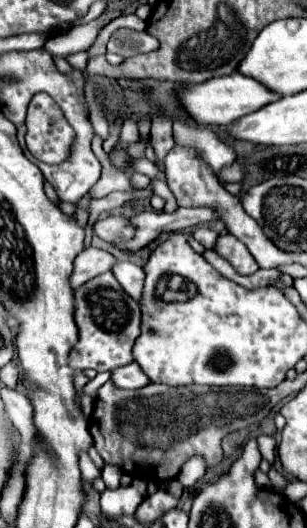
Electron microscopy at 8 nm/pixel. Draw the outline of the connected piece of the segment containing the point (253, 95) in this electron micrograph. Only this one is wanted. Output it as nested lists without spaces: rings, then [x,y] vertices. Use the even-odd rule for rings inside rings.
[[[233,73],[233,75],[227,75],[227,77],[209,79],[209,81],[201,83],[201,85],[189,85],[189,87],[183,89],[181,99],[183,99],[183,107],[189,111],[189,115],[199,125],[217,127],[217,125],[231,125],[239,117],[249,115],[255,109],[261,109],[263,105],[279,101],[281,95],[273,93],[271,89],[267,89],[263,83],[259,83],[253,77],[247,77],[247,75],[241,75],[241,73]]]

